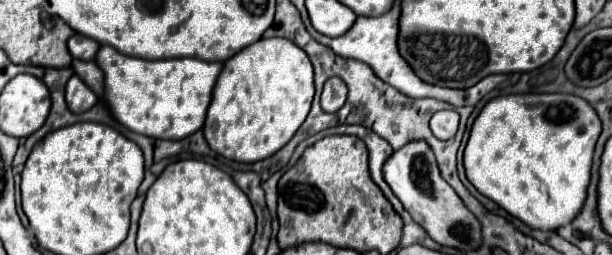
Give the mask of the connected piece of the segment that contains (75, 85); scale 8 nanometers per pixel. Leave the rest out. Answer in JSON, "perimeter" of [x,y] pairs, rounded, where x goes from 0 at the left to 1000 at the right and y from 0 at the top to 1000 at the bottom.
{"perimeter":[[[118,298],[108,329],[108,408],[121,447],[147,431],[160,400],[157,369],[124,298]]]}

